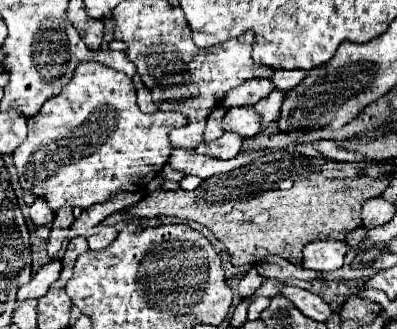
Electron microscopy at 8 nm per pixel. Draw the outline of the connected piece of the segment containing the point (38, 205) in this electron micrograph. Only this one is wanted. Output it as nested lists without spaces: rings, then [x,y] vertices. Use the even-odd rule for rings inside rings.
[[[37,197],[35,203],[33,203],[31,209],[29,209],[29,217],[31,217],[31,221],[33,221],[35,225],[45,225],[45,227],[49,227],[49,225],[53,223],[53,219],[55,219],[55,213],[49,209],[47,201],[43,201],[41,197]]]

